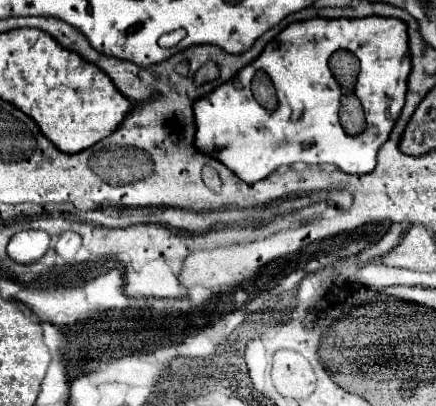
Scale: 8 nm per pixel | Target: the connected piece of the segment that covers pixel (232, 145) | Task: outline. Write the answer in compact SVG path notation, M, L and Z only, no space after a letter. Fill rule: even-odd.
M317 17L291 23L231 83L217 87L213 95L205 95L193 105L197 123L195 145L215 155L247 183L265 179L277 167L297 161L329 163L337 155L337 143L345 143L345 135L341 135L343 127L337 127L345 91L327 67L329 55L337 49L349 49L361 61L353 95L365 111L367 129L357 135L357 151L361 151L361 159L373 159L381 143L385 143L385 131L393 131L395 127L393 99L401 99L401 67L411 67L407 27L401 19L393 17ZM257 71L265 71L275 85L279 109L273 113L253 101L251 79Z

